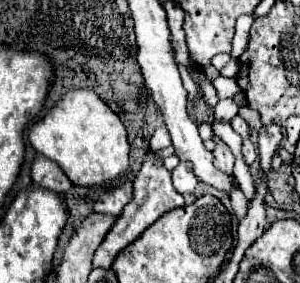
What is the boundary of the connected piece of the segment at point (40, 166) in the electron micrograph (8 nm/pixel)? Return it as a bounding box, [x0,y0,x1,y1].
[32,156,72,194]

